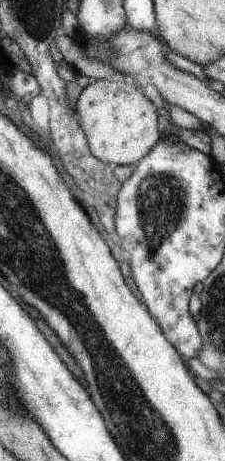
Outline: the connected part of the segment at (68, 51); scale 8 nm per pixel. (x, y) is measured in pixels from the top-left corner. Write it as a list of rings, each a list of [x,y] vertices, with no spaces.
[[[56,36],[54,41],[63,55],[64,61],[76,73],[96,80],[104,80],[109,77],[111,66],[108,63],[91,61],[91,59],[85,57],[85,54],[77,48],[74,40],[69,36]]]

